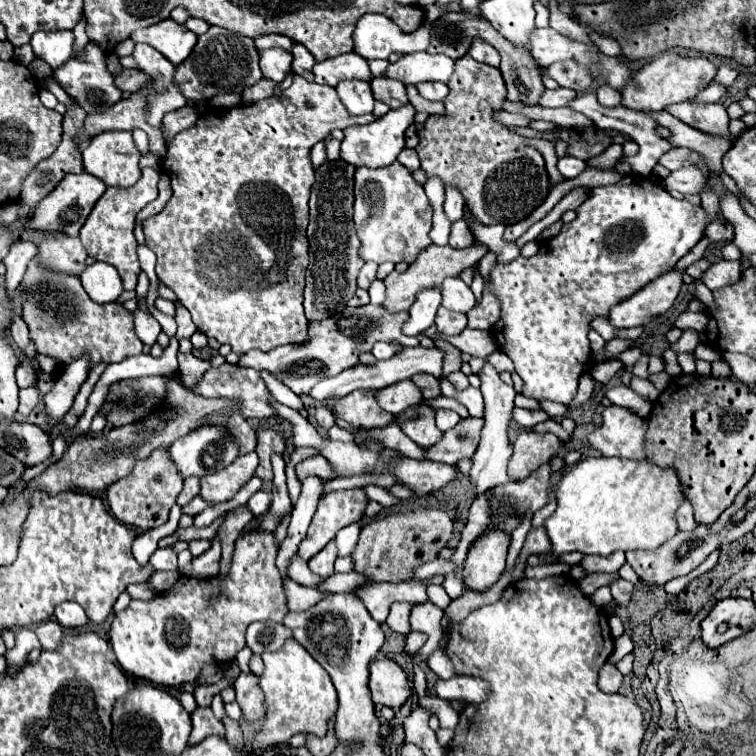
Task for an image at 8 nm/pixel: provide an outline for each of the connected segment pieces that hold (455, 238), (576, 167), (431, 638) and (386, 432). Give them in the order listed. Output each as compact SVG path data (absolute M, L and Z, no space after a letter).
M458 219L452 223L452 231L450 231L450 239L448 239L448 245L450 247L456 247L456 249L462 249L466 245L472 245L474 243L474 237L466 225L464 219Z
M564 155L562 159L558 159L558 169L564 177L578 177L584 169L586 169L586 163L576 159L576 157L570 157L570 155Z
M426 601L422 605L412 605L410 609L410 627L412 631L424 631L428 633L426 644L419 650L418 656L421 661L427 663L429 657L438 649L438 641L442 639L442 609L438 609L434 603Z
M392 423L388 427L382 427L382 429L372 429L372 431L366 431L366 433L360 433L360 435L354 435L356 441L366 441L370 437L376 437L376 439L382 439L384 441L384 447L390 447L390 449L396 449L400 451L404 457L412 457L412 459L418 459L418 461L424 461L424 449L420 445L416 445L410 437L406 437L400 429L400 425Z

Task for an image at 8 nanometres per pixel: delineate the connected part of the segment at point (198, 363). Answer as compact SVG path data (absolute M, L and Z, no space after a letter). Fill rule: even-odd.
M178 353L178 375L180 375L180 381L184 383L184 387L196 385L208 369L212 369L212 365L208 361L202 361L202 359L194 357L192 353L188 353L188 355Z

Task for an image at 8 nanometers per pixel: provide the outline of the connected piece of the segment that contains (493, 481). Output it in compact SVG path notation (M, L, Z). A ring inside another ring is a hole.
M486 363L486 367L482 369L480 379L482 379L480 391L482 391L484 403L486 403L486 409L484 409L484 429L482 429L482 439L480 439L478 451L472 457L472 471L468 475L468 479L474 485L476 493L488 491L488 489L508 481L506 467L508 467L508 459L512 457L512 443L508 439L508 425L512 421L514 395L516 395L514 387L508 387L504 381L500 381L496 369L490 363Z

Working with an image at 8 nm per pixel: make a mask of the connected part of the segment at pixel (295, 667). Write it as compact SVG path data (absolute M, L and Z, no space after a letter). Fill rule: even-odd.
M288 639L282 649L274 653L264 653L264 673L260 677L259 685L264 689L266 719L262 721L262 729L254 735L252 747L270 747L276 743L290 741L296 733L312 733L316 737L324 737L328 729L330 717L334 717L338 699L328 673L296 643Z

